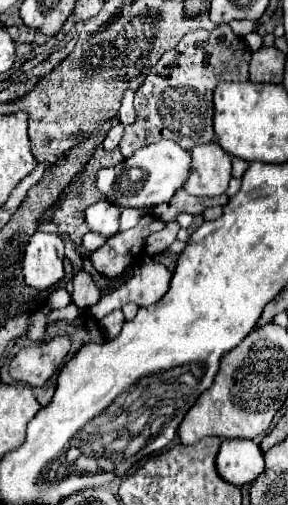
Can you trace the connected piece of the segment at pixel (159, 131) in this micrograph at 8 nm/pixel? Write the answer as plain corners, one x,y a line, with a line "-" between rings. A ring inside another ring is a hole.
218,25
214,31
190,31
174,49
162,55
142,87
136,91
136,121
124,129
124,137
120,141
122,155
130,157
136,149
156,143
158,139
172,139
186,149
212,143
214,87
220,81
248,81
250,55
252,53
244,39
234,35
230,25

